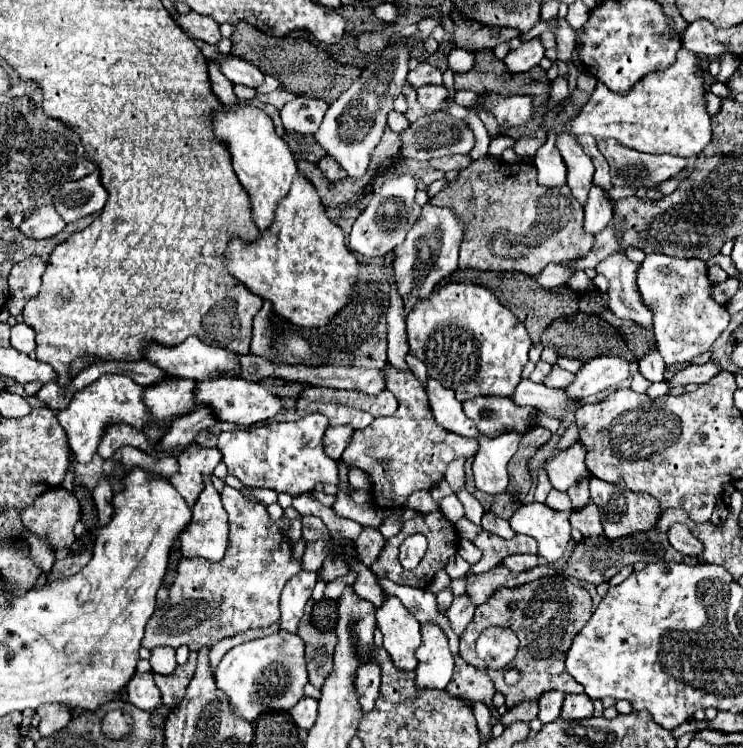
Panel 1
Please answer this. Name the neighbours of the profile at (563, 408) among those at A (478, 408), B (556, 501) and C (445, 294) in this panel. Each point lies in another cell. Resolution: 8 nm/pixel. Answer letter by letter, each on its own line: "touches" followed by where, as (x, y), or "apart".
A: touches (523, 405)
B: apart
C: touches (516, 387)

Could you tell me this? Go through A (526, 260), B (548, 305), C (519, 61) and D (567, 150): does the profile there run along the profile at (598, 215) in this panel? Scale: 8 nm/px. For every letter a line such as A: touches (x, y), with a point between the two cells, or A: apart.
A: touches (583, 223)
B: apart
C: apart
D: touches (587, 195)

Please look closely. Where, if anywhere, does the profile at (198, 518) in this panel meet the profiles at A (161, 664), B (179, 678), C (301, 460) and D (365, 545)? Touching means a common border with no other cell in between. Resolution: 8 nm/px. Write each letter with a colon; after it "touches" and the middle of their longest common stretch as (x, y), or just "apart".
A: apart
B: apart
C: apart
D: apart

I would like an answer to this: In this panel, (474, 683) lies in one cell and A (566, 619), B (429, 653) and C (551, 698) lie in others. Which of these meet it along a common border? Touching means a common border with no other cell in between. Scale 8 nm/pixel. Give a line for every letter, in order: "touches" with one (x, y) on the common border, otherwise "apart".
A: touches (479, 669)
B: touches (452, 672)
C: apart

